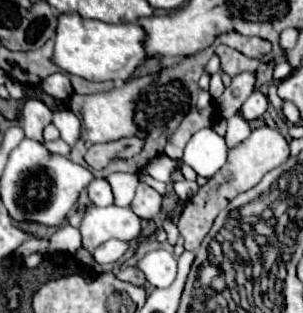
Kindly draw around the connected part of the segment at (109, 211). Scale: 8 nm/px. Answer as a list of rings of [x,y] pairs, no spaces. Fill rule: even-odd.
[[[90,205],[82,219],[80,233],[82,233],[82,245],[88,251],[94,251],[100,243],[108,239],[120,239],[132,243],[142,235],[142,227],[140,217],[136,217],[136,213],[130,207]]]

